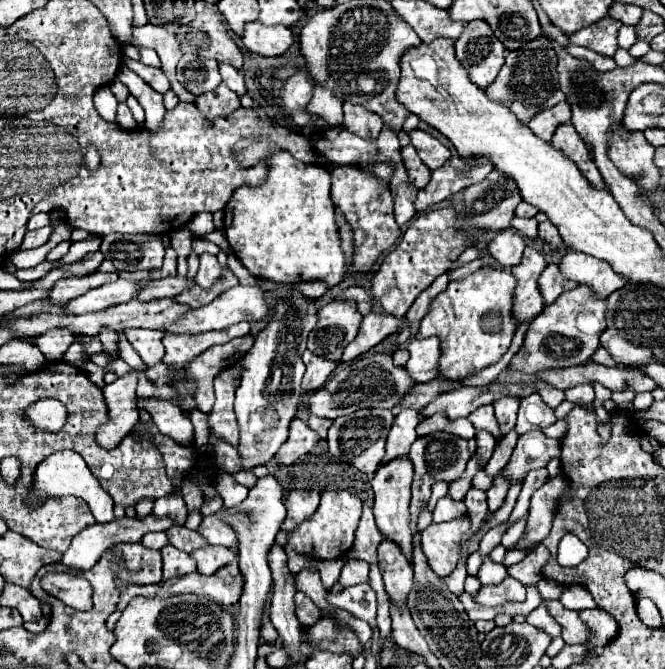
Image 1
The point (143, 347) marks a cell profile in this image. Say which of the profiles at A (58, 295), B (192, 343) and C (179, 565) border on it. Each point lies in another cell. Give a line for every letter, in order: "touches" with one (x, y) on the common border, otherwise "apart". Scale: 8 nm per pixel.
A: apart
B: touches (163, 345)
C: apart

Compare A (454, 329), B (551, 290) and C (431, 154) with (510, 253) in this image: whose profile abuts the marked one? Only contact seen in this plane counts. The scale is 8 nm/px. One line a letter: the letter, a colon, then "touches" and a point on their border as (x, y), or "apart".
A: touches (503, 266)
B: apart
C: apart

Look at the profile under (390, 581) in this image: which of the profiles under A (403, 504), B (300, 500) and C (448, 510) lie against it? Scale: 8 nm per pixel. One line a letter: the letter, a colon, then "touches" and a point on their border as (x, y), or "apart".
A: touches (400, 549)
B: apart
C: apart

